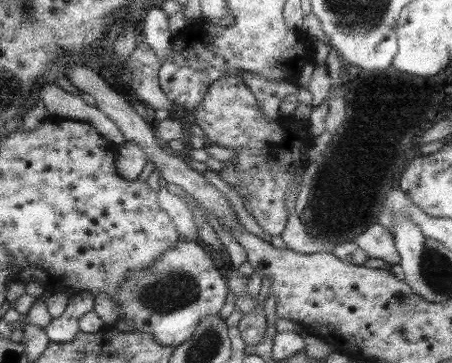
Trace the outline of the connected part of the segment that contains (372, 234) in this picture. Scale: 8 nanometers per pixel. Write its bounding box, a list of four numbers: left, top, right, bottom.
[354,222,401,265]

